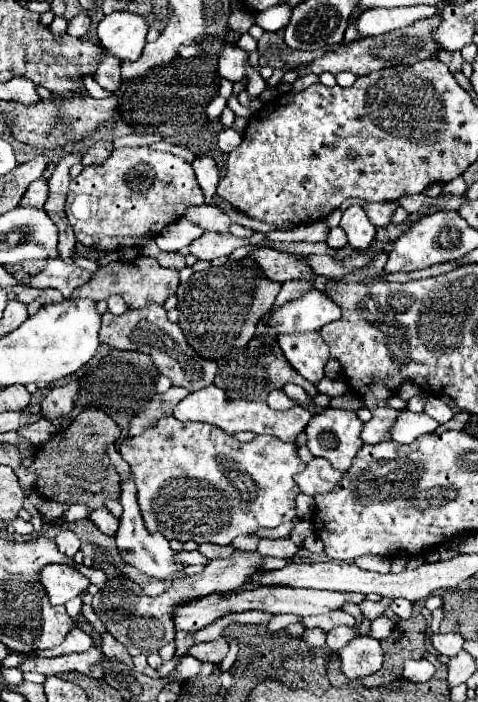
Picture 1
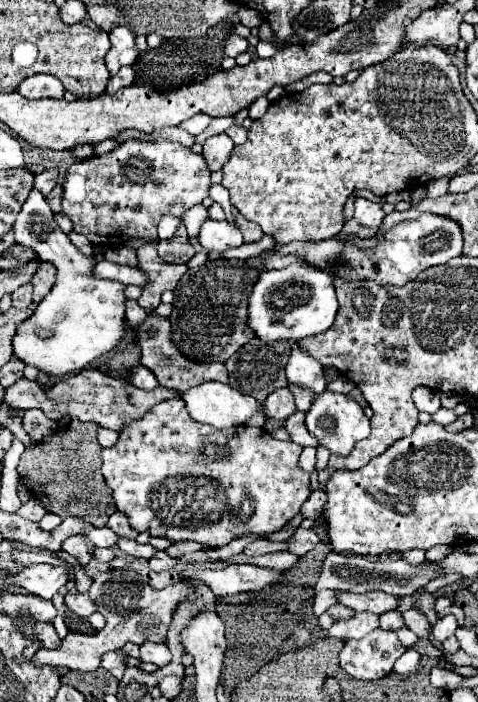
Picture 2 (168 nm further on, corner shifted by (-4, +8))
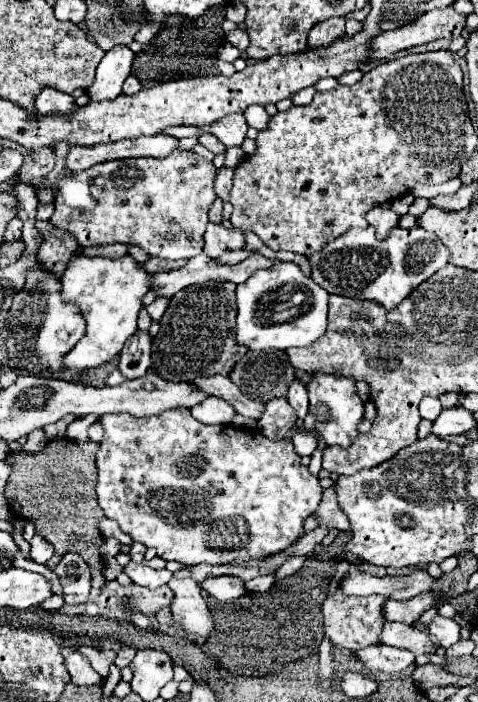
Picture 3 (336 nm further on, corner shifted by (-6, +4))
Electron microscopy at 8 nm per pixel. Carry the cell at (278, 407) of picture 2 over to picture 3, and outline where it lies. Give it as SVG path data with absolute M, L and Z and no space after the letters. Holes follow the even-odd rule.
M275 398L267 402L263 416L257 420L257 428L269 440L283 440L295 426L297 418L291 410L287 398Z

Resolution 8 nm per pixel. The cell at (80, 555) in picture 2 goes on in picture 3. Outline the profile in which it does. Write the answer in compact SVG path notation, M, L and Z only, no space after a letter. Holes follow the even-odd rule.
M65 554L55 568L61 580L65 604L85 604L91 590L91 570L79 554Z

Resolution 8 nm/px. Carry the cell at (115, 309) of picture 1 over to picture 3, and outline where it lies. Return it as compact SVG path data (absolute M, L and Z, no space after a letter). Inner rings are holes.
M137 330L135 338L127 342L123 348L123 354L119 354L119 372L127 378L139 378L143 376L151 366L151 336L147 332Z

